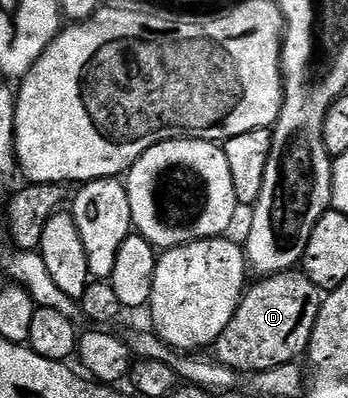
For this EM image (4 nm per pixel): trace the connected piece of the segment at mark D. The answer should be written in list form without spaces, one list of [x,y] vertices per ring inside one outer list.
[[[300,269],[280,271],[278,275],[266,275],[256,281],[258,283],[254,287],[252,284],[246,290],[227,329],[213,344],[213,350],[215,350],[213,355],[217,362],[235,369],[238,373],[266,371],[278,365],[296,362],[301,356],[304,356],[308,352],[311,333],[314,331],[315,321],[318,319],[323,300],[321,288],[315,286]]]

